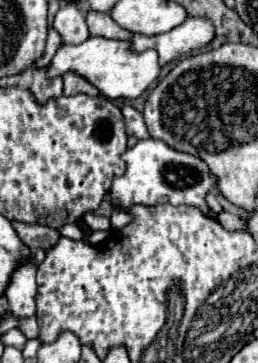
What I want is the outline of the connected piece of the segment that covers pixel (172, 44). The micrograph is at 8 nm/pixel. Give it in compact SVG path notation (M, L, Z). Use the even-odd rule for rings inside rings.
M187 18L183 24L161 36L133 34L129 40L133 52L145 52L149 48L159 52L159 64L165 66L181 54L201 48L213 40L213 24L207 18Z

